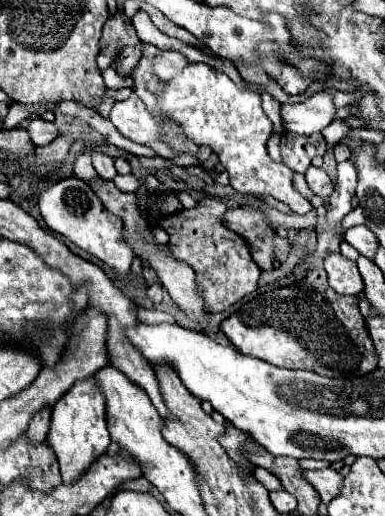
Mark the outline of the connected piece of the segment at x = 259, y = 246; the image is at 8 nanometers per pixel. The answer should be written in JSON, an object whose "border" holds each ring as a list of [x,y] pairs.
{"border":[[[251,206],[231,208],[225,212],[223,224],[247,240],[251,256],[261,270],[273,270],[275,232],[257,208]]]}

